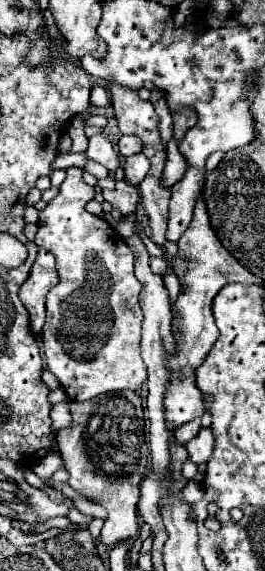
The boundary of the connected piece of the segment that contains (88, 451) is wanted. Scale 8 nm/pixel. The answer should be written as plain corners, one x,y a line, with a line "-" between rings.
125,390
119,394
103,394
87,402
71,402
73,422
69,428
57,432
57,450
63,458
63,466
69,472
69,486
79,492
89,502
101,504
107,510
107,520
101,530
101,544
115,546
137,536
137,502
139,502
139,482
149,462
149,446
143,434
143,406
137,392

